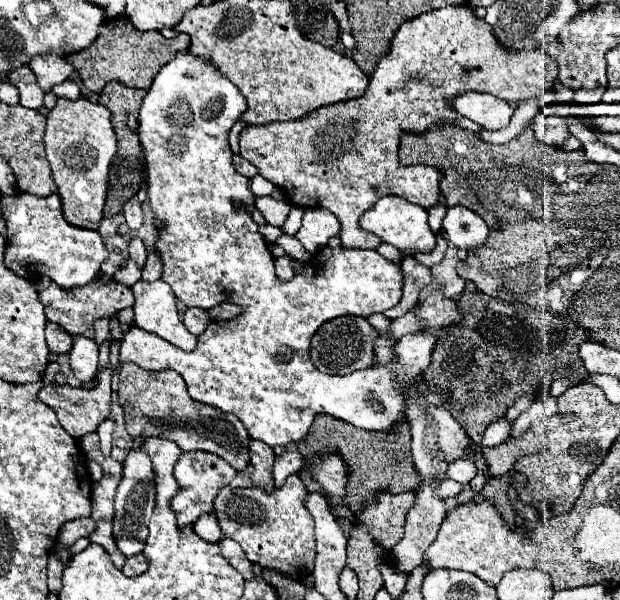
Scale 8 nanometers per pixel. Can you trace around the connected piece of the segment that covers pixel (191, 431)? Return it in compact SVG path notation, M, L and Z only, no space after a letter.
M125 363L119 369L119 405L125 411L125 423L129 435L137 437L163 437L175 441L181 451L209 451L223 457L237 473L249 465L249 433L243 423L233 415L219 413L209 405L191 401L187 387L179 373L145 371L135 363Z

